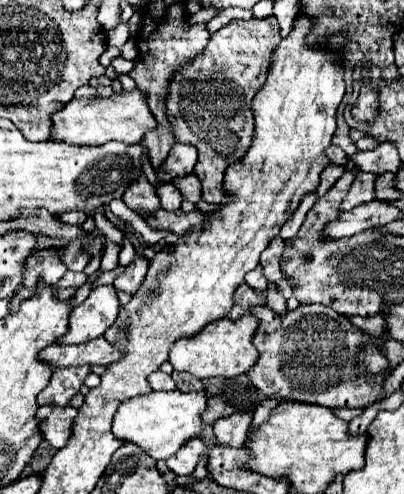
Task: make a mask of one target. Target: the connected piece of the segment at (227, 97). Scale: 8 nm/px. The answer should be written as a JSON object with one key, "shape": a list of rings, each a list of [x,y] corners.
{"shape":[[[269,16],[263,20],[231,20],[227,26],[211,34],[203,56],[181,68],[169,86],[167,116],[175,128],[177,142],[197,146],[199,160],[195,174],[203,186],[203,200],[231,202],[231,194],[223,190],[225,170],[237,162],[253,140],[251,102],[269,72],[271,52],[279,46],[279,22]]]}

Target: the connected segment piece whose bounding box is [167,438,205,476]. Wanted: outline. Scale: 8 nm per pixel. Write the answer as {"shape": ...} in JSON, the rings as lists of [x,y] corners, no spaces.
{"shape":[[[193,438],[191,442],[187,442],[187,446],[183,446],[177,454],[173,454],[167,460],[167,466],[177,474],[177,476],[187,476],[193,474],[201,454],[205,450],[205,442],[201,438]]]}

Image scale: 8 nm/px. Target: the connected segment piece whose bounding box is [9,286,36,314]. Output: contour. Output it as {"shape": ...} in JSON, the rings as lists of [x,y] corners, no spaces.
{"shape":[[[20,286],[14,296],[9,314],[13,314],[13,312],[17,312],[17,310],[19,310],[21,302],[33,296],[33,294],[35,294],[35,290],[36,290],[36,287],[25,288],[23,286]]]}

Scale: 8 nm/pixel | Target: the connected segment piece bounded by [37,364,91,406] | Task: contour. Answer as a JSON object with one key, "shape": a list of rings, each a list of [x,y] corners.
{"shape":[[[69,366],[69,368],[55,368],[47,388],[37,396],[39,406],[43,404],[57,404],[67,406],[75,394],[79,394],[91,366]]]}

